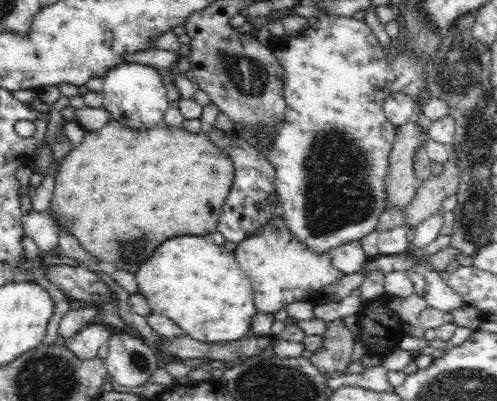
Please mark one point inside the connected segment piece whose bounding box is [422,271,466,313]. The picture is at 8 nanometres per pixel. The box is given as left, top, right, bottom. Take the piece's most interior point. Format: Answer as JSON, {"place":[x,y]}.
{"place":[438,294]}

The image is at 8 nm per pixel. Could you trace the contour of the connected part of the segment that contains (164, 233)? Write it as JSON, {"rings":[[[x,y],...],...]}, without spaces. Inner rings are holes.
{"rings":[[[110,119],[102,128],[94,130],[94,132],[86,132],[81,144],[73,148],[62,159],[55,175],[55,188],[51,198],[52,205],[48,212],[63,228],[73,234],[79,240],[82,248],[94,255],[98,262],[111,262],[116,264],[118,270],[126,270],[135,274],[142,267],[142,264],[146,264],[146,260],[154,254],[158,244],[166,242],[168,238],[188,236],[188,234],[190,236],[210,237],[210,234],[217,230],[219,216],[234,180],[234,171],[234,165],[230,157],[225,153],[224,149],[216,146],[209,139],[209,135],[206,132],[192,133],[182,125],[168,126],[165,123],[158,124],[154,128],[148,128],[148,130],[136,130],[135,128],[126,128],[117,120]]]}

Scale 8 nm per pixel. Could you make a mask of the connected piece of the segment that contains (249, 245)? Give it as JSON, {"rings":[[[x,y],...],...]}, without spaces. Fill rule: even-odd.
{"rings":[[[270,214],[264,226],[242,238],[233,252],[238,266],[250,278],[258,313],[274,315],[292,302],[312,302],[328,287],[346,276],[332,265],[328,253],[314,253],[294,236],[282,216]]]}

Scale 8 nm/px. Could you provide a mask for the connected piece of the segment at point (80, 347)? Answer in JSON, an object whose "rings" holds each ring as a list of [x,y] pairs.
{"rings":[[[96,320],[85,328],[82,328],[71,338],[66,339],[65,346],[80,358],[80,360],[96,358],[98,348],[106,345],[112,334],[114,334],[112,329],[102,324],[101,321]]]}

